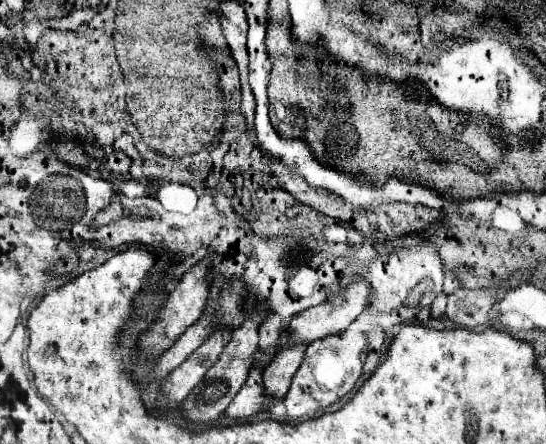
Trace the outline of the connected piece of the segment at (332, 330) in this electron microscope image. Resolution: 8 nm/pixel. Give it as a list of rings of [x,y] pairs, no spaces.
[[[358,279],[358,281],[352,281],[348,285],[342,287],[342,303],[340,305],[334,305],[330,301],[326,303],[320,303],[316,307],[310,307],[306,311],[300,311],[298,315],[292,317],[288,329],[282,333],[282,339],[280,339],[280,345],[288,343],[288,341],[306,341],[306,343],[312,343],[316,339],[324,339],[324,337],[330,337],[330,335],[338,335],[340,331],[344,331],[350,323],[354,323],[358,319],[358,315],[368,309],[368,305],[372,303],[372,287],[366,279]]]

